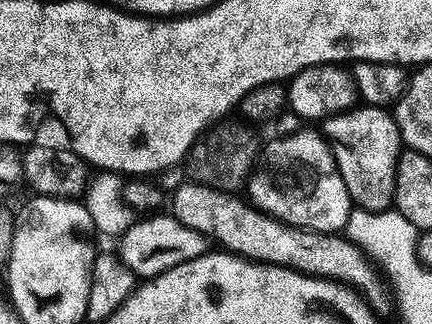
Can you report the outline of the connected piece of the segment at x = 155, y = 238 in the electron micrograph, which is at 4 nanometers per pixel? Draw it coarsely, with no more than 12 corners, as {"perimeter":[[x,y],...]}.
{"perimeter":[[173,214],[139,218],[117,240],[142,281],[207,254]]}

